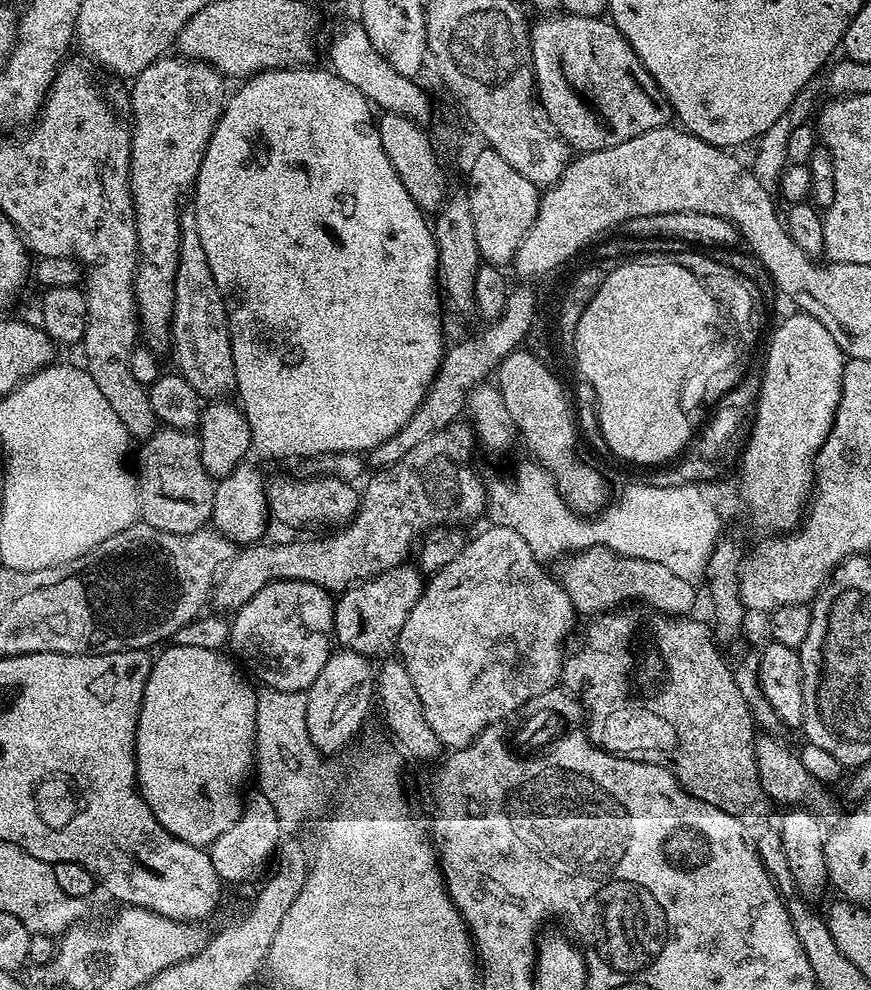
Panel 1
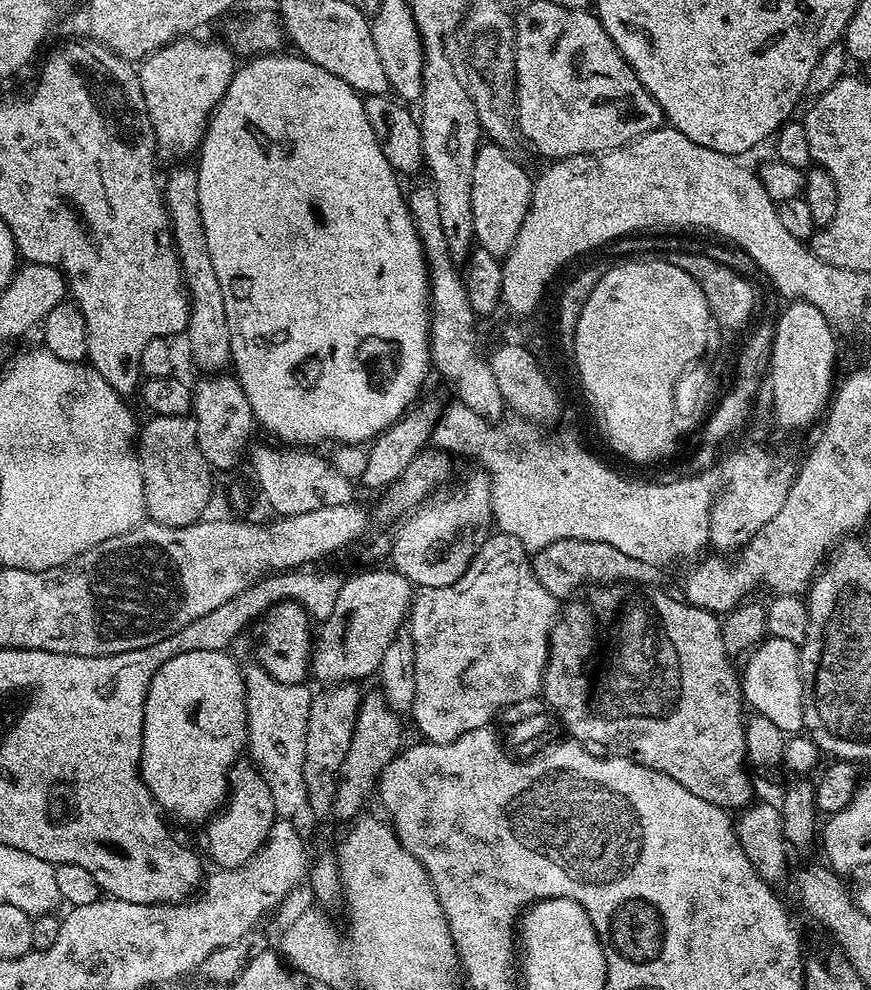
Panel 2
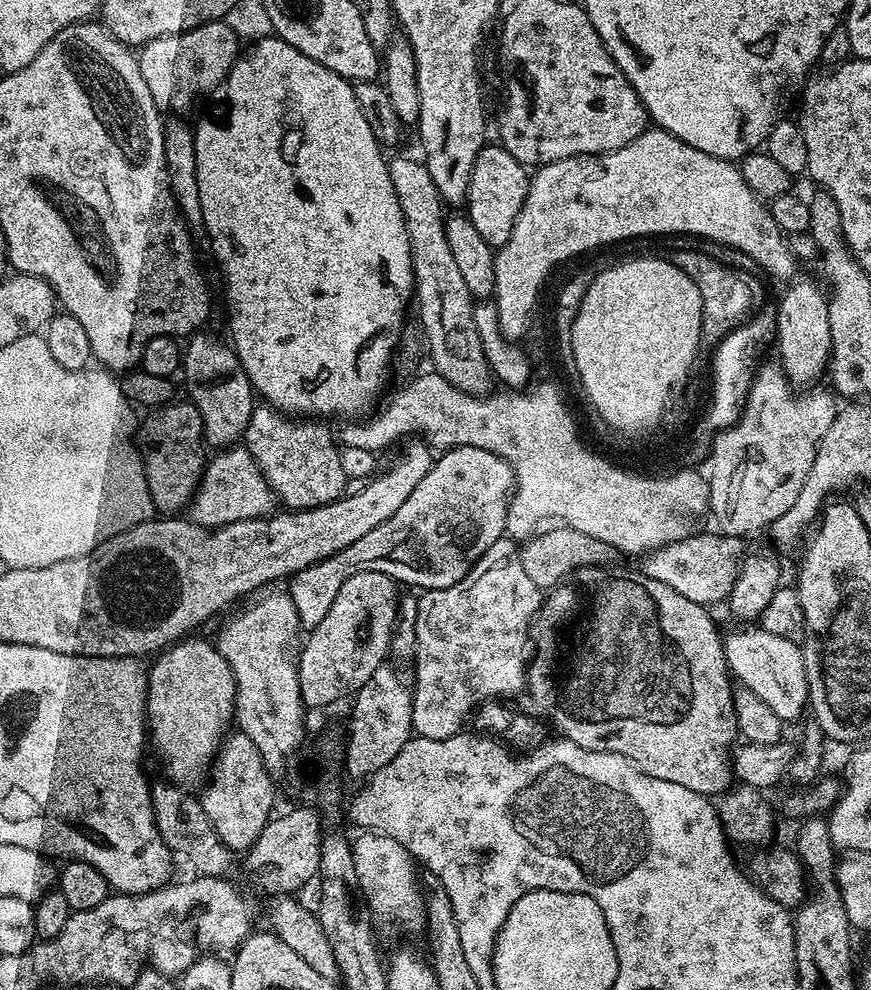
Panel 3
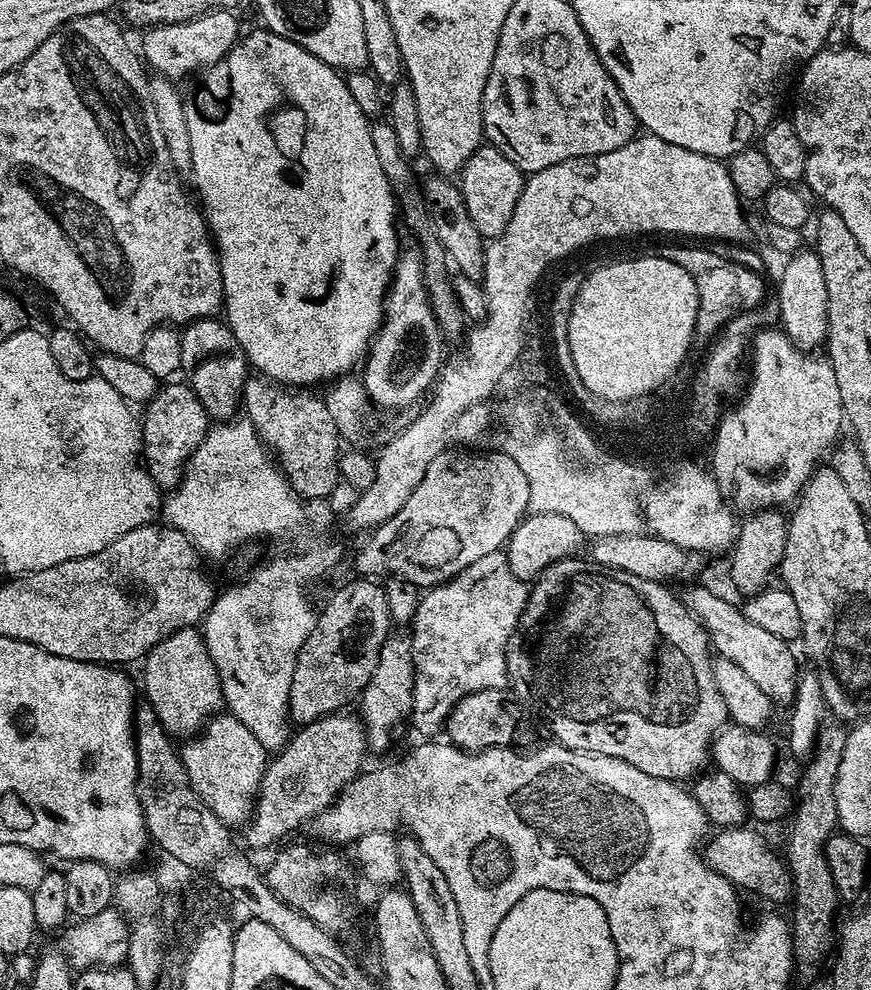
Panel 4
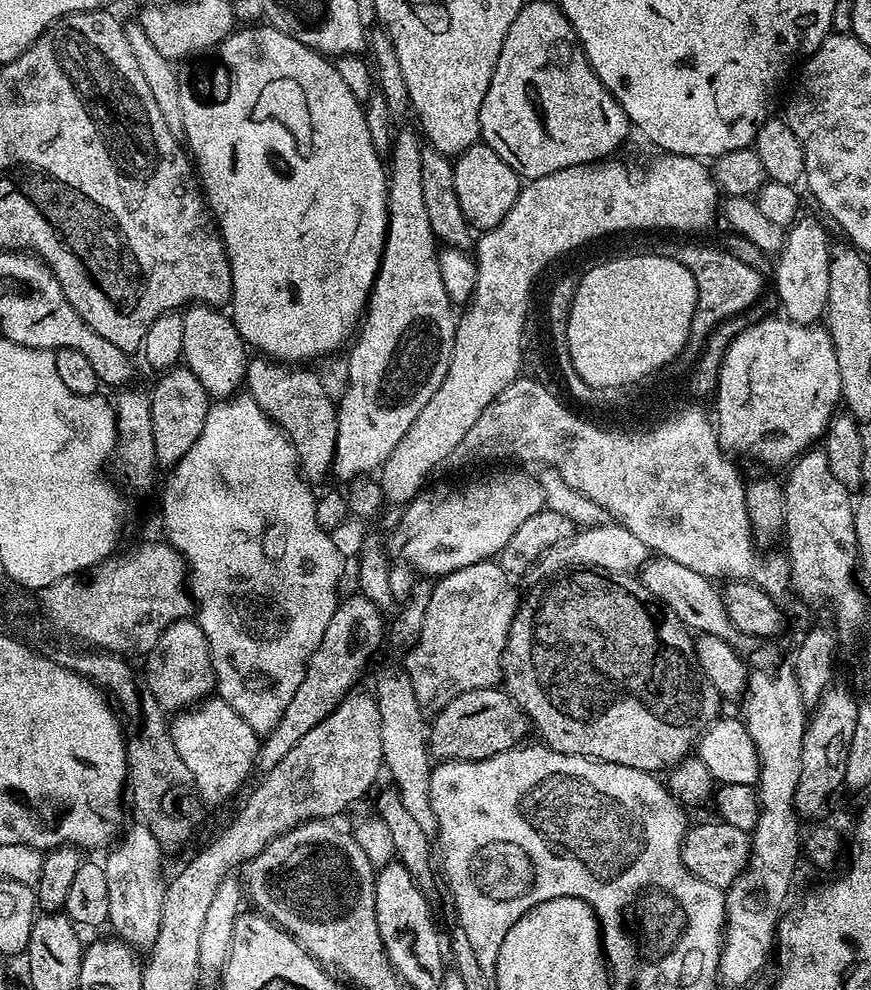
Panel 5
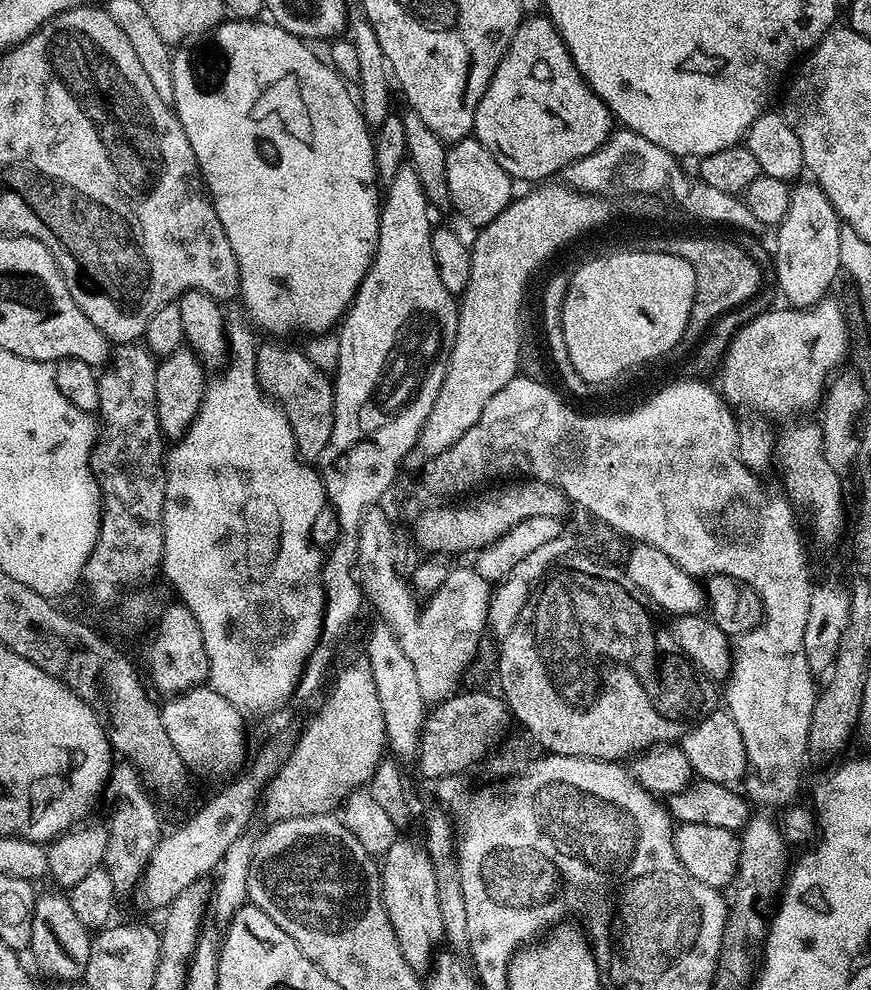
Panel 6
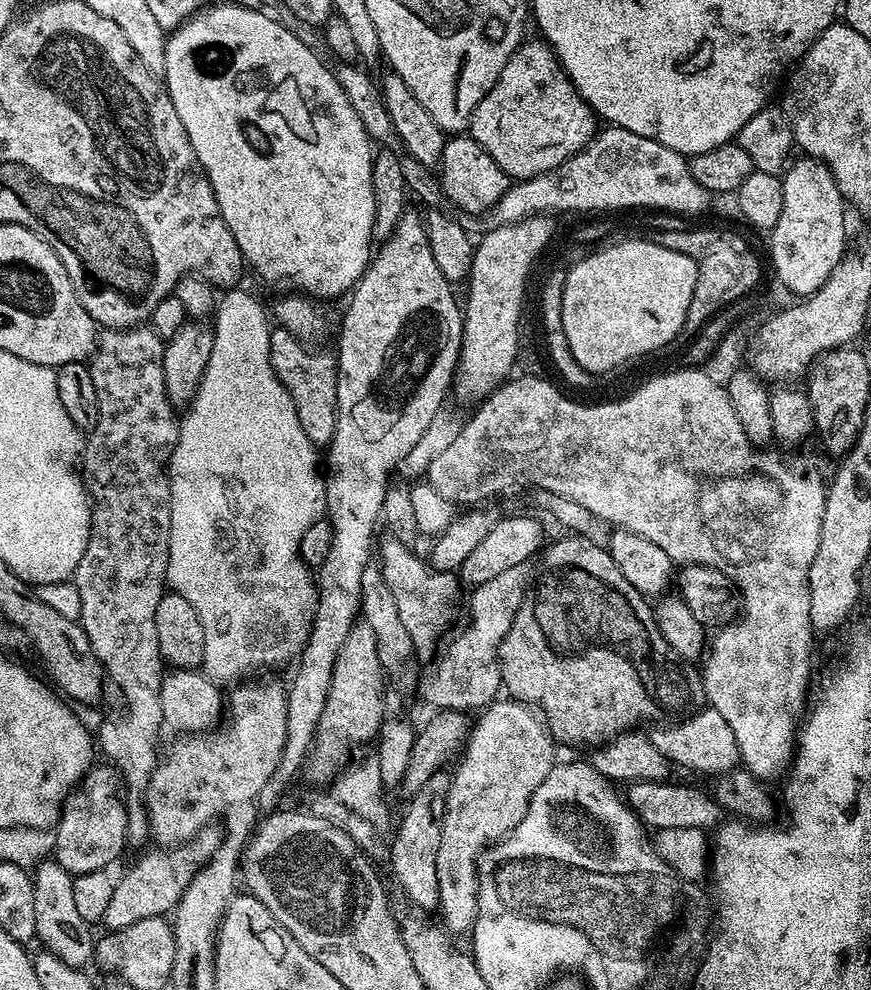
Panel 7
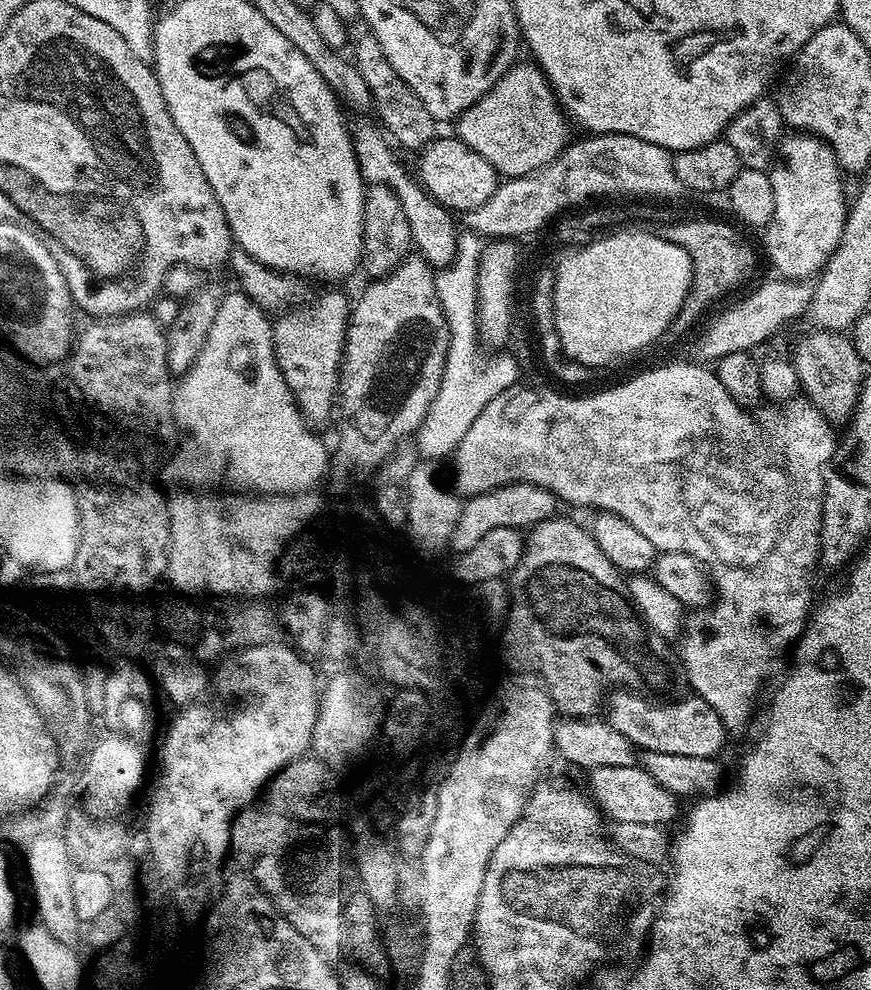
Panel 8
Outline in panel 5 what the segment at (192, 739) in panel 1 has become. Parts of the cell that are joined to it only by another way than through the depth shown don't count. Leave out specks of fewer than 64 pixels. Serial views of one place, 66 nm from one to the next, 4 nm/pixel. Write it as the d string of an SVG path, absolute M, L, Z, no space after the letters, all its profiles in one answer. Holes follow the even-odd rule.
M195 619L176 620L158 638L146 657L148 676L146 683L154 698L164 707L165 713L175 714L200 703L215 689L216 675L208 653L206 634L202 634Z

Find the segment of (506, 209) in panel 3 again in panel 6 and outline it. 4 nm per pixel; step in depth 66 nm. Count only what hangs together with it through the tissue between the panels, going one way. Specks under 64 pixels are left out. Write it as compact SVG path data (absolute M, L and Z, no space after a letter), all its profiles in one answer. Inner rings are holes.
M475 138L455 141L449 147L446 158L446 186L448 187L447 203L456 207L456 212L468 224L483 226L494 222L502 210L506 210L514 199L514 181L512 176L482 146L482 142Z

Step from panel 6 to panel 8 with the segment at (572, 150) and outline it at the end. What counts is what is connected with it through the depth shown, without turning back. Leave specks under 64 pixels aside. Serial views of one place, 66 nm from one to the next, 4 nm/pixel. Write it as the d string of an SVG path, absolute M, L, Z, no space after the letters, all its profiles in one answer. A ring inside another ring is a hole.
M532 62L520 63L513 63L508 72L502 74L498 82L494 82L494 86L486 95L478 98L474 106L470 106L454 121L454 127L456 127L454 132L458 139L466 142L470 150L478 150L478 154L482 154L482 158L486 158L486 162L490 162L490 166L494 166L496 173L504 178L529 175L539 168L546 167L548 163L554 162L570 143L569 117L560 107L556 92L548 85L548 79L544 77L543 70Z

